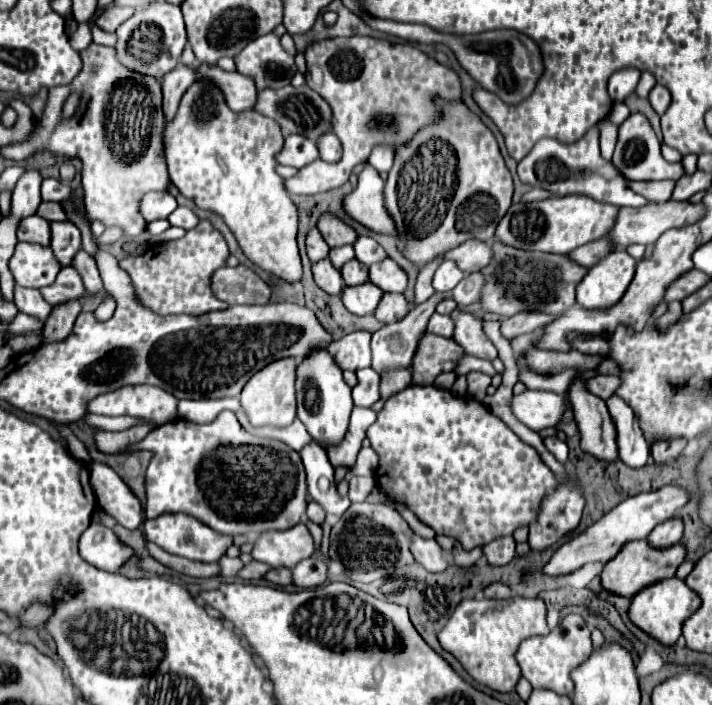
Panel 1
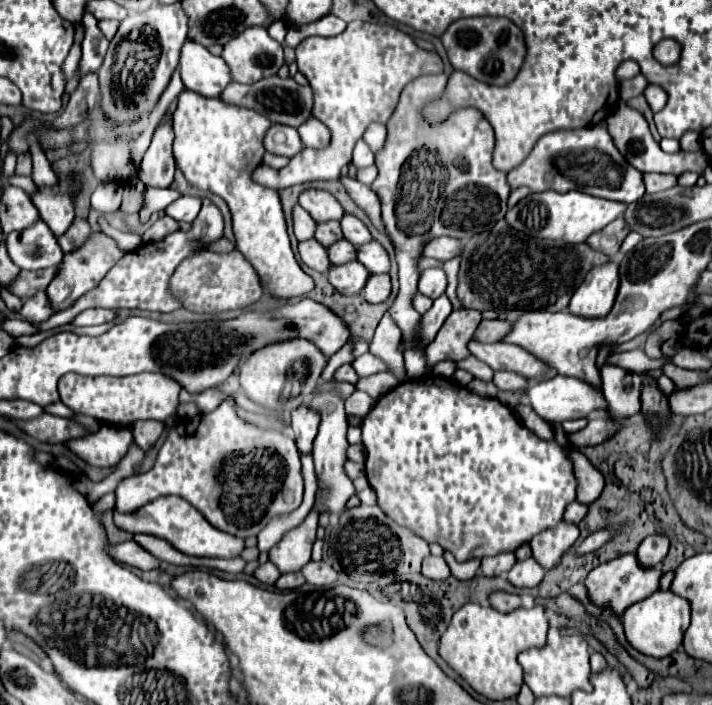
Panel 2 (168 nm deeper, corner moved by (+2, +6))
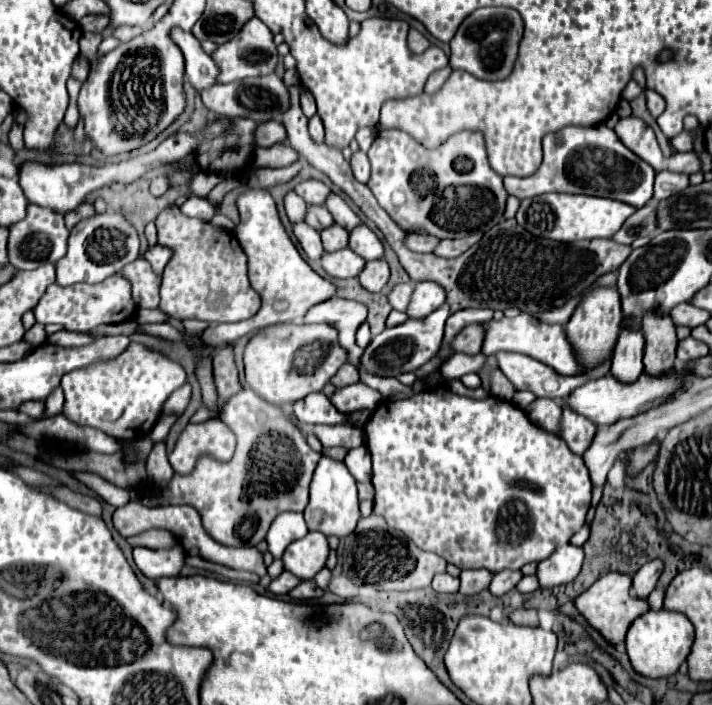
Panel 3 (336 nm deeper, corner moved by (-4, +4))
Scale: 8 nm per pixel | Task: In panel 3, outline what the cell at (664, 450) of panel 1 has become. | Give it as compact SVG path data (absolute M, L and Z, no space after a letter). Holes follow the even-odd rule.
M648 318L644 322L644 372L648 376L668 374L676 358L676 326L670 318Z

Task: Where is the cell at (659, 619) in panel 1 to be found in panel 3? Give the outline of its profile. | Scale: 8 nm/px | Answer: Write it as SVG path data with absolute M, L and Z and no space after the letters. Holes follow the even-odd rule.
M648 610L640 618L636 618L626 634L626 650L630 656L630 662L636 672L648 678L666 678L674 674L680 664L686 660L690 646L694 642L694 626L692 622L682 614L674 610Z

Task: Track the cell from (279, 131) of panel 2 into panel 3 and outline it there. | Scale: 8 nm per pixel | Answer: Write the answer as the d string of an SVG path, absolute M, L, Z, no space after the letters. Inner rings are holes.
M264 122L256 130L256 144L260 148L270 148L278 142L286 142L288 134L280 122Z

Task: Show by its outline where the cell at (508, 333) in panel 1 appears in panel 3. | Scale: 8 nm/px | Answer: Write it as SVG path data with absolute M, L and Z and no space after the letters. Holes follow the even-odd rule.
M470 324L466 326L460 336L454 338L452 348L454 352L464 352L464 354L480 354L482 344L484 344L484 328L480 324Z

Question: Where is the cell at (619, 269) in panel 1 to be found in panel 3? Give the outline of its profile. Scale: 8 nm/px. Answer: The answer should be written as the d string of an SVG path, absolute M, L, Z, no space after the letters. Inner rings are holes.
M598 286L584 294L584 298L578 302L570 322L566 324L568 338L572 338L572 344L584 354L584 362L592 362L592 368L596 368L600 362L610 358L610 352L620 336L620 324L622 324L622 310L620 310L620 294L616 286Z

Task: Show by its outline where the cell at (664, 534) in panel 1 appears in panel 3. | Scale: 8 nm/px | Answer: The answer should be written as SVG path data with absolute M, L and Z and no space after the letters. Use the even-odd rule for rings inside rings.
M660 558L652 560L652 562L646 562L636 574L634 574L634 580L632 580L632 588L634 588L634 594L638 598L648 598L648 594L656 588L656 582L660 578L664 570L664 562Z

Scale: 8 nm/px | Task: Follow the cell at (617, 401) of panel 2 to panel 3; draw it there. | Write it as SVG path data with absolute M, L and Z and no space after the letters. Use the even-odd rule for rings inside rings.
M624 328L620 330L618 342L614 346L612 368L610 368L612 376L618 382L632 384L640 378L640 374L644 372L642 348L644 348L642 334L624 334Z

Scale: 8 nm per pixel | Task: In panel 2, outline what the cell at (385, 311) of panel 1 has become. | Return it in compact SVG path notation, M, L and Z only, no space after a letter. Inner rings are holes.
M370 274L370 280L366 280L366 288L362 290L364 298L372 304L378 302L386 302L386 298L390 296L390 276L388 274Z

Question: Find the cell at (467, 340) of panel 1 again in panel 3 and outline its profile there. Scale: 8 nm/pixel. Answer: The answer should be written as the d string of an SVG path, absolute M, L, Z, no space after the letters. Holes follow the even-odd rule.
M498 352L494 354L498 360L498 368L504 372L504 376L514 384L516 390L530 390L536 396L544 398L554 398L560 400L564 394L570 394L574 386L582 386L586 380L600 378L602 376L602 366L588 372L588 374L578 374L578 376L562 376L550 366L524 356L516 352Z

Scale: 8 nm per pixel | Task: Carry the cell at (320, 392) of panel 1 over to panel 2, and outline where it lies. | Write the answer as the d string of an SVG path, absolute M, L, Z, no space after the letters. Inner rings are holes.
M320 392L308 406L318 410L322 416L320 430L318 430L318 436L314 438L314 448L312 448L314 470L316 470L316 478L318 478L318 492L316 492L314 508L318 508L318 514L322 514L322 512L340 514L340 512L344 512L348 498L354 496L352 480L344 472L346 448L348 448L348 442L346 442L348 422L346 422L346 412L344 412L344 400L336 392Z

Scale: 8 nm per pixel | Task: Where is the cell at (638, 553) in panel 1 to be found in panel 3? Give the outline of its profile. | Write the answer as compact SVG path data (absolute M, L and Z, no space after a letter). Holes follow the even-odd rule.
M608 572L602 578L598 578L588 590L584 590L578 598L576 598L576 608L584 614L584 618L602 632L602 636L612 642L618 644L624 640L630 624L644 612L650 610L648 600L646 598L634 598L634 594L630 594L632 588L632 576L630 574L620 574L620 572Z

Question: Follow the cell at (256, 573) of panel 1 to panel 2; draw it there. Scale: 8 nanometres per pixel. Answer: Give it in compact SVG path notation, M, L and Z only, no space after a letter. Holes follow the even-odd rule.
M266 562L266 564L262 564L262 566L256 570L256 578L258 578L262 584L268 584L268 586L272 586L280 576L282 576L280 570L278 570L272 562Z

